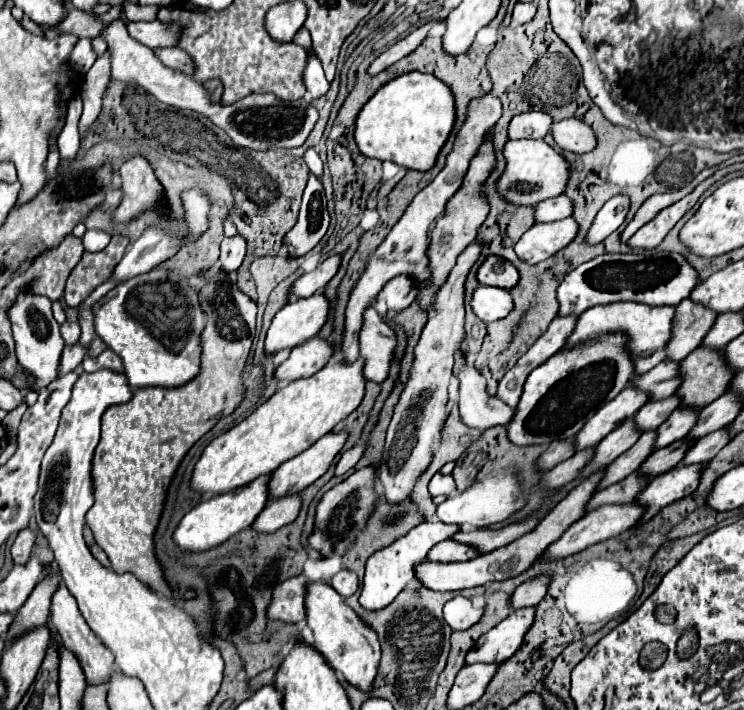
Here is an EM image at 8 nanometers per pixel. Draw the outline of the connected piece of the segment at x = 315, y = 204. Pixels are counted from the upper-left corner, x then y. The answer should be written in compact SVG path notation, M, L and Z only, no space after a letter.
M310 174L308 186L302 196L298 222L290 232L284 234L282 240L282 244L288 250L288 256L290 258L304 256L322 240L328 228L330 228L330 214L328 214L324 188L322 182L314 174Z

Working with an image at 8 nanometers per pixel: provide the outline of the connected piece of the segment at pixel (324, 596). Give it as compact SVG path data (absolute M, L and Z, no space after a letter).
M322 582L308 584L306 622L314 632L316 650L324 656L338 678L362 692L370 692L380 664L380 644L374 628L368 628L368 624L364 624L360 616L350 606L346 606L344 598L340 598L334 588Z

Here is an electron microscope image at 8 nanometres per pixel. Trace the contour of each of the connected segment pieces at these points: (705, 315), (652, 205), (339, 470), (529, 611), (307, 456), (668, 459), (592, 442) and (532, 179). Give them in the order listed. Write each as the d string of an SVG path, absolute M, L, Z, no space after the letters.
M682 300L676 306L676 320L672 328L672 340L668 342L668 358L670 360L684 360L692 350L696 350L712 322L716 322L716 312L698 304L694 300Z
M714 166L714 168L708 168L708 170L702 170L692 182L688 182L684 188L680 188L680 190L674 190L674 192L664 192L664 194L654 194L654 196L650 196L642 206L640 206L640 210L636 212L636 216L634 216L634 220L626 226L626 230L622 232L622 242L628 242L630 240L630 236L638 230L638 228L642 228L646 222L650 222L652 218L656 218L656 214L660 212L660 210L664 210L664 208L668 208L670 204L674 204L674 202L678 202L680 198L684 198L686 194L690 194L702 180L706 180L708 176L712 176L714 172L716 172L718 168Z
M366 444L354 446L352 450L344 452L344 454L342 454L342 458L340 458L340 462L336 464L336 476L342 476L342 474L346 474L350 468L354 468L354 466L358 464L358 460L362 458L362 454L364 454L364 452L366 452Z
M518 608L514 610L506 620L502 620L498 626L494 626L490 632L486 632L478 644L472 646L472 650L466 656L466 664L476 664L476 662L504 662L516 652L528 628L532 626L536 616L536 608Z
M332 430L330 434L314 442L308 450L284 462L270 478L270 498L302 492L304 488L314 484L322 474L326 474L346 440L346 430Z
M678 440L666 448L660 448L656 452L650 454L650 458L644 462L644 466L640 466L640 470L648 472L648 476L656 476L660 472L666 472L674 466L678 466L684 460L684 454L696 444L696 440Z
M626 386L614 400L602 406L578 432L576 436L576 450L592 448L600 444L600 440L624 424L628 418L634 416L650 400L650 394L644 390L636 390L636 386Z
M508 140L504 156L506 156L506 170L498 180L498 192L504 196L504 200L528 206L564 194L570 176L568 162L544 140Z

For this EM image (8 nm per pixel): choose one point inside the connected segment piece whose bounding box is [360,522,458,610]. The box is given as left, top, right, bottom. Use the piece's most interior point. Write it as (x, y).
(387, 571)

